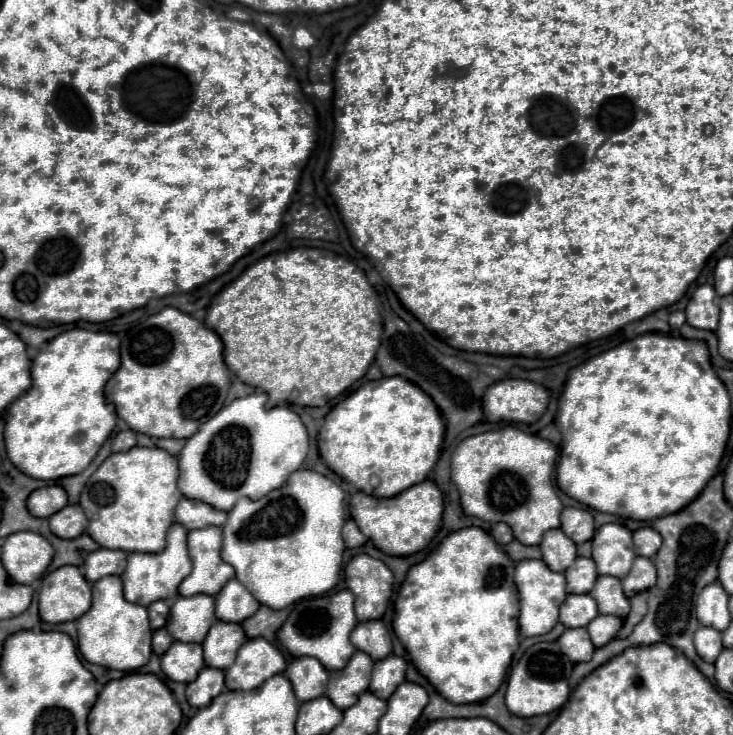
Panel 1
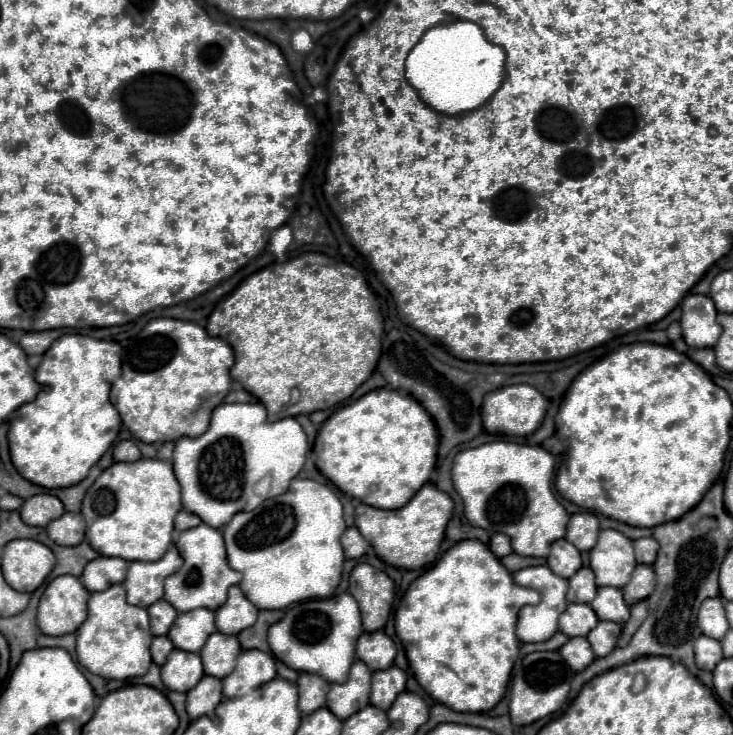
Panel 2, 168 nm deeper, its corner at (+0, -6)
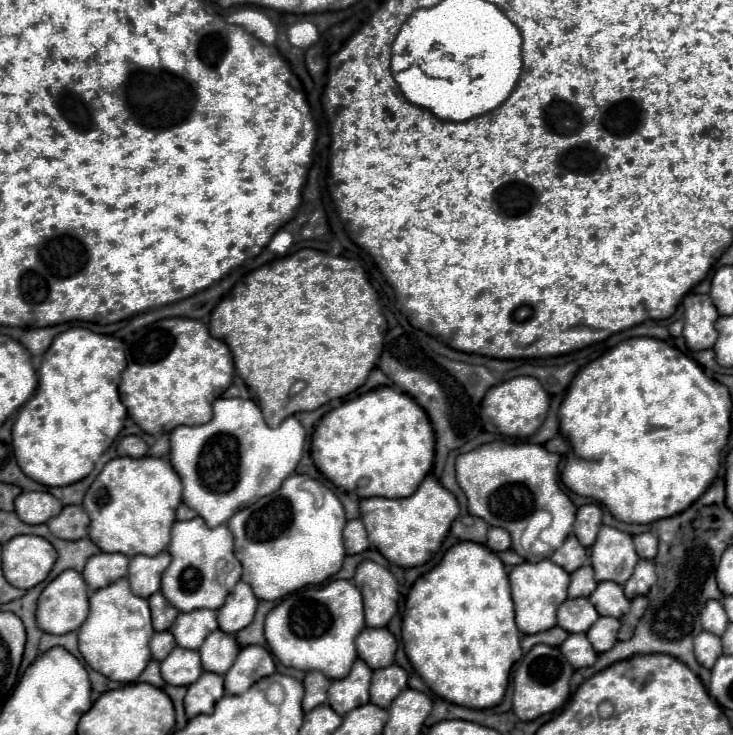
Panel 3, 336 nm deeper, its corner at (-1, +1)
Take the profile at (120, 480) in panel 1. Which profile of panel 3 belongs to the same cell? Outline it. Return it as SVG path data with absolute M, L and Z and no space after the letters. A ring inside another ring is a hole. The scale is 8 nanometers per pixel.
M114 458L84 496L84 510L90 516L90 540L102 552L120 552L128 558L136 554L156 556L170 542L174 514L182 502L182 482L166 458Z

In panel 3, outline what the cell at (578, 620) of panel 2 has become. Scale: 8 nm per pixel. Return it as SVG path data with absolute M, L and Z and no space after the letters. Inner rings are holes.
M568 598L558 608L558 626L566 632L586 632L600 614L588 598Z

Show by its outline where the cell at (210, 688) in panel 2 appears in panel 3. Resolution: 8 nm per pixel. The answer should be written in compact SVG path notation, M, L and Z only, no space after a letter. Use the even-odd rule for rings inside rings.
M202 672L202 676L188 686L188 694L184 698L186 716L194 718L198 714L210 714L212 706L224 696L224 678L220 674Z

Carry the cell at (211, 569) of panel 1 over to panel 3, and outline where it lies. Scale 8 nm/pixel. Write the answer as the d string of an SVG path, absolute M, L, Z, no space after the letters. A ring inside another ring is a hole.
M200 516L186 522L174 522L168 552L172 554L172 562L162 574L162 594L180 612L190 612L196 608L218 610L232 586L240 580L242 566L236 562L234 540L224 524L208 528Z

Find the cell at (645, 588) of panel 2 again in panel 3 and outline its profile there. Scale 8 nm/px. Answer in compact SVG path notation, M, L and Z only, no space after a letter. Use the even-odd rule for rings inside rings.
M638 560L632 578L624 584L626 598L634 598L640 594L648 594L648 590L656 584L656 568L650 560Z

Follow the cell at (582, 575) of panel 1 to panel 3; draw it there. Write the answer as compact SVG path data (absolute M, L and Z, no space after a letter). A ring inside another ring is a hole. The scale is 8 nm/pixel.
M582 566L580 570L572 572L570 578L572 578L570 588L568 588L570 598L580 598L580 596L588 598L596 590L596 580L594 580L592 566Z

